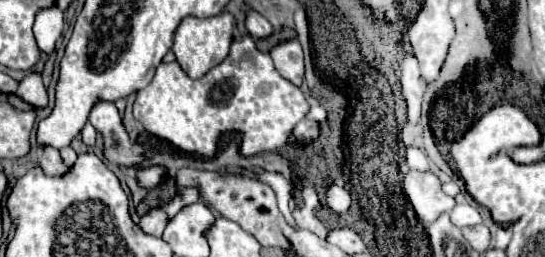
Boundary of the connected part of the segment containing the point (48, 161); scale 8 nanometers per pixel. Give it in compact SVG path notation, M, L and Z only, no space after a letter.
M44 147L42 149L42 157L38 157L38 161L40 161L42 171L46 175L50 175L50 177L60 177L60 175L70 171L70 167L62 161L60 153L56 149L52 149L52 147Z

